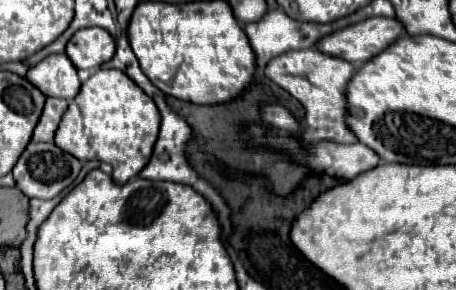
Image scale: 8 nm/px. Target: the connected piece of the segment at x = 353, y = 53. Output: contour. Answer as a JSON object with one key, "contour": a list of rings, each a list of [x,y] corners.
{"contour":[[[377,16],[347,26],[337,34],[325,36],[317,44],[317,50],[325,54],[333,54],[337,58],[345,58],[347,62],[365,64],[377,54],[381,54],[387,46],[391,46],[403,32],[405,26],[397,18]]]}

